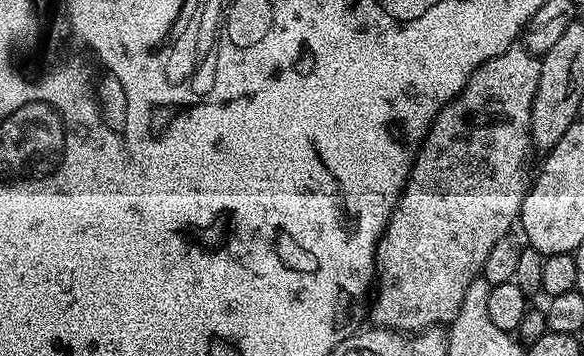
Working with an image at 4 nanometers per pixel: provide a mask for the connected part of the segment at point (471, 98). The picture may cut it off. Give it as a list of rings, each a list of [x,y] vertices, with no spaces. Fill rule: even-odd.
[[[514,44],[507,48],[499,56],[487,60],[467,80],[467,84],[461,89],[457,97],[452,98],[445,107],[437,113],[437,118],[431,124],[431,128],[425,133],[425,139],[417,150],[417,159],[413,167],[409,169],[409,179],[405,181],[405,189],[401,191],[401,198],[397,201],[396,208],[389,218],[385,233],[377,241],[377,270],[379,281],[375,286],[375,297],[371,302],[371,318],[374,318],[378,327],[386,330],[400,330],[402,332],[420,332],[433,327],[441,328],[451,324],[459,316],[459,307],[463,304],[463,295],[476,278],[482,277],[481,269],[487,264],[487,255],[491,248],[495,248],[496,242],[506,237],[509,230],[518,225],[521,216],[521,205],[525,199],[527,178],[525,182],[525,156],[531,151],[531,139],[529,137],[529,119],[533,108],[533,100],[537,91],[537,81],[541,71],[541,58],[538,55],[527,52],[524,46]]]

